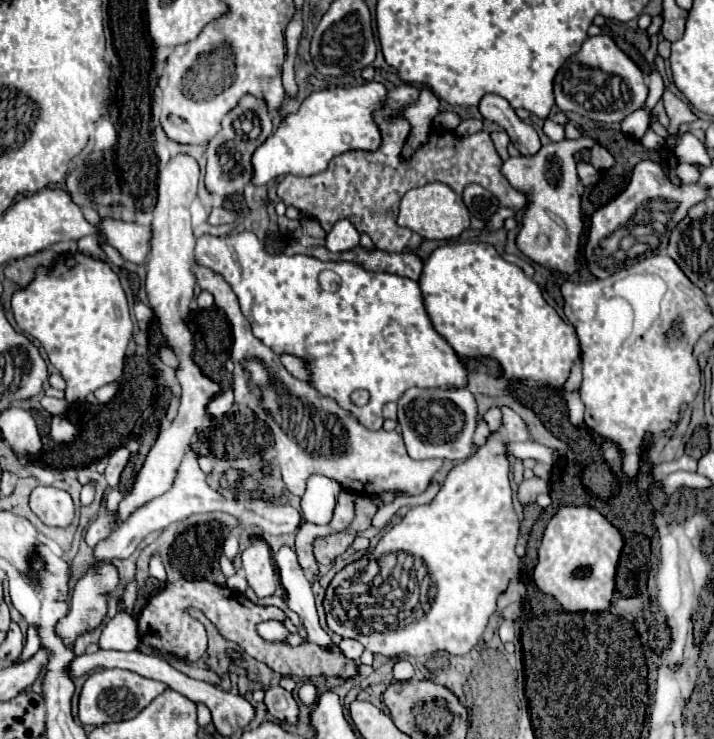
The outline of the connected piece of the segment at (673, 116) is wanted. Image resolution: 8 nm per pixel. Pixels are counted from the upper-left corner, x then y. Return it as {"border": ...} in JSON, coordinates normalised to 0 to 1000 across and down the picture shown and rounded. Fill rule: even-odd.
{"border":[[[936,120],[930,123],[927,137],[930,137],[933,153],[936,153],[936,158],[938,158],[938,169],[936,169],[936,177],[938,177],[938,180],[947,180],[947,175],[950,175],[952,166],[964,166],[964,164],[975,164],[975,161],[978,161],[978,158],[969,153],[969,147],[966,147],[961,139],[955,139],[947,129],[941,129]]]}

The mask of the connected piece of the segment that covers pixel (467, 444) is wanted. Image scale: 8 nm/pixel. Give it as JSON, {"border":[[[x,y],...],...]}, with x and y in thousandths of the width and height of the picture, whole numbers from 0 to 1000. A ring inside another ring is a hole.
{"border":[[[574,524],[557,540],[557,575],[577,621],[630,621],[647,624],[661,613],[661,589],[667,581],[667,540],[655,526],[616,526],[616,524]]]}

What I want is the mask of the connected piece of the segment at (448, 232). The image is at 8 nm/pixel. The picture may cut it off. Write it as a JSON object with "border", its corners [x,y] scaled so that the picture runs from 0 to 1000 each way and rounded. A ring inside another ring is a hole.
{"border":[[[599,248],[594,253],[583,253],[583,256],[574,256],[566,261],[566,267],[560,272],[557,304],[569,307],[597,323],[622,326],[622,323],[641,321],[658,304],[658,291],[647,272],[647,264],[636,261],[622,248]]]}

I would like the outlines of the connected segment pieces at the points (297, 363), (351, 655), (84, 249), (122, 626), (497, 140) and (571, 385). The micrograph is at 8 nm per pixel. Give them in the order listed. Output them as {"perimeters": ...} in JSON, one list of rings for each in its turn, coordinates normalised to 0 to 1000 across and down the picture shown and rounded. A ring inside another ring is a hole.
{"perimeters":[[[[398,478],[398,480],[392,480],[392,488],[395,488],[395,494],[398,494],[415,513],[423,513],[423,516],[434,516],[434,513],[437,513],[434,497],[431,497],[431,491],[429,491],[423,483]]],[[[479,865],[476,878],[482,881],[482,886],[485,886],[487,892],[496,892],[496,894],[501,894],[504,886],[507,886],[507,881],[510,881],[507,870],[501,870],[499,865]]],[[[132,318],[115,321],[115,323],[109,326],[109,340],[112,340],[112,342],[120,342],[120,345],[129,345],[129,348],[134,348],[134,350],[151,353],[148,345],[146,345],[146,340],[137,334],[137,323],[134,323]]],[[[165,811],[165,829],[146,846],[140,859],[143,878],[162,878],[162,881],[185,881],[193,878],[196,862],[188,832],[176,824],[174,811]]],[[[692,177],[692,196],[695,196],[695,204],[700,207],[700,212],[706,218],[711,215],[711,204],[709,204],[711,194],[714,194],[714,188],[711,188],[711,180],[709,177]]],[[[814,486],[803,494],[797,510],[791,518],[791,528],[793,529],[805,529],[812,525],[815,517],[815,490]]]]}

